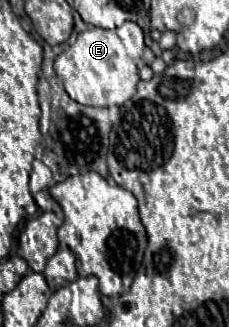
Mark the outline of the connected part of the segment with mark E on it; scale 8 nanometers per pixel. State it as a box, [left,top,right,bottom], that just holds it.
[55,27,145,107]

